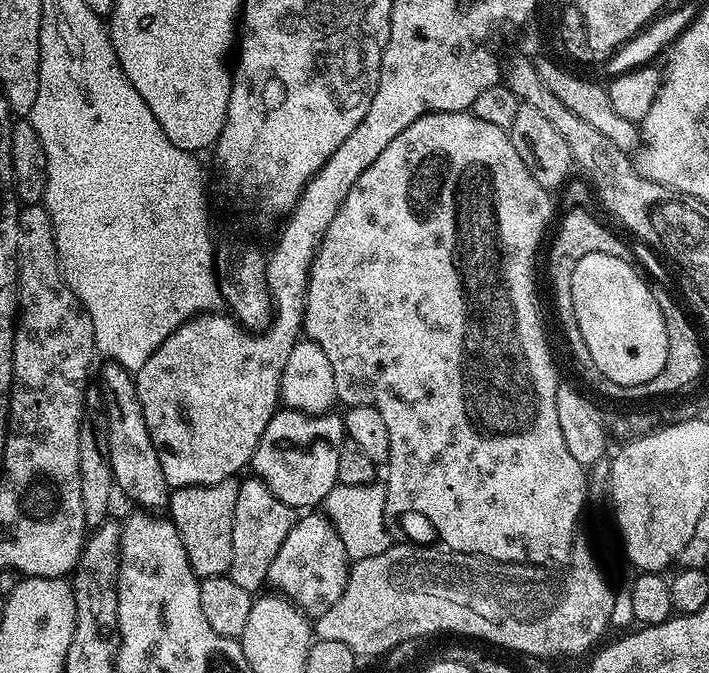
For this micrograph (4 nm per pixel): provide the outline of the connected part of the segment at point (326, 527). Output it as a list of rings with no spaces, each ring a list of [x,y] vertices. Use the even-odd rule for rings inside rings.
[[[304,514],[293,523],[290,534],[286,534],[286,542],[282,542],[282,550],[278,550],[273,564],[270,565],[268,584],[277,593],[291,600],[305,616],[315,618],[326,614],[338,598],[342,598],[342,590],[346,590],[350,561],[346,554],[346,546],[342,546],[342,538],[334,530],[334,526],[323,514]]]

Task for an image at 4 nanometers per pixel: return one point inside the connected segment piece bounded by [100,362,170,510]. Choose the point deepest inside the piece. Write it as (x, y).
(133, 458)

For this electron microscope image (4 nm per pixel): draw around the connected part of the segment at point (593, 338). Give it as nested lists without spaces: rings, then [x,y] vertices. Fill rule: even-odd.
[[[586,254],[586,258],[578,258],[573,263],[570,282],[578,330],[590,350],[595,371],[601,373],[603,379],[622,387],[636,387],[655,378],[663,368],[660,365],[660,338],[667,338],[666,324],[653,289],[634,269],[632,264],[622,262],[622,258],[611,254]]]

